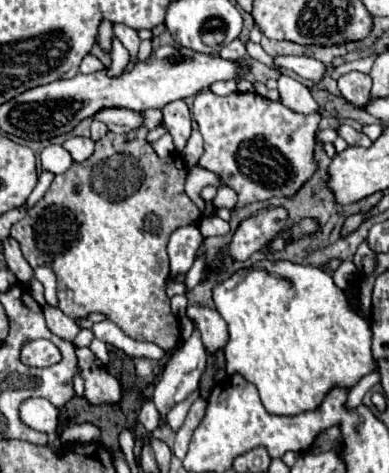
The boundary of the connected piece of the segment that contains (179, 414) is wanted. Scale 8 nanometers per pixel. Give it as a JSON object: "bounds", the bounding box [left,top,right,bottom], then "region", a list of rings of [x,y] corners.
{"bounds":[167,390,199,432],"region":[[[195,390],[193,394],[189,394],[183,402],[179,402],[179,404],[175,404],[169,412],[167,412],[167,424],[169,424],[169,428],[173,430],[173,432],[177,432],[179,428],[181,428],[181,424],[183,424],[183,420],[185,420],[185,416],[187,416],[187,410],[189,410],[189,406],[195,402],[199,398],[199,390]]]}

